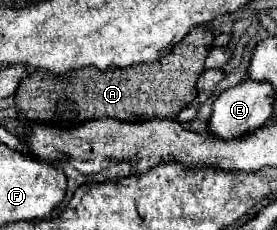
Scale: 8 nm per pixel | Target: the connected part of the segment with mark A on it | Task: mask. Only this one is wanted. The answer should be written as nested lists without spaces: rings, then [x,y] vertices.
[[[208,25],[194,27],[170,53],[150,65],[114,67],[100,71],[84,67],[64,75],[48,71],[28,73],[16,91],[18,117],[28,121],[44,121],[48,125],[74,125],[78,121],[112,117],[122,121],[174,119],[180,109],[196,99],[196,81],[204,71],[204,59],[214,45],[214,31]]]

